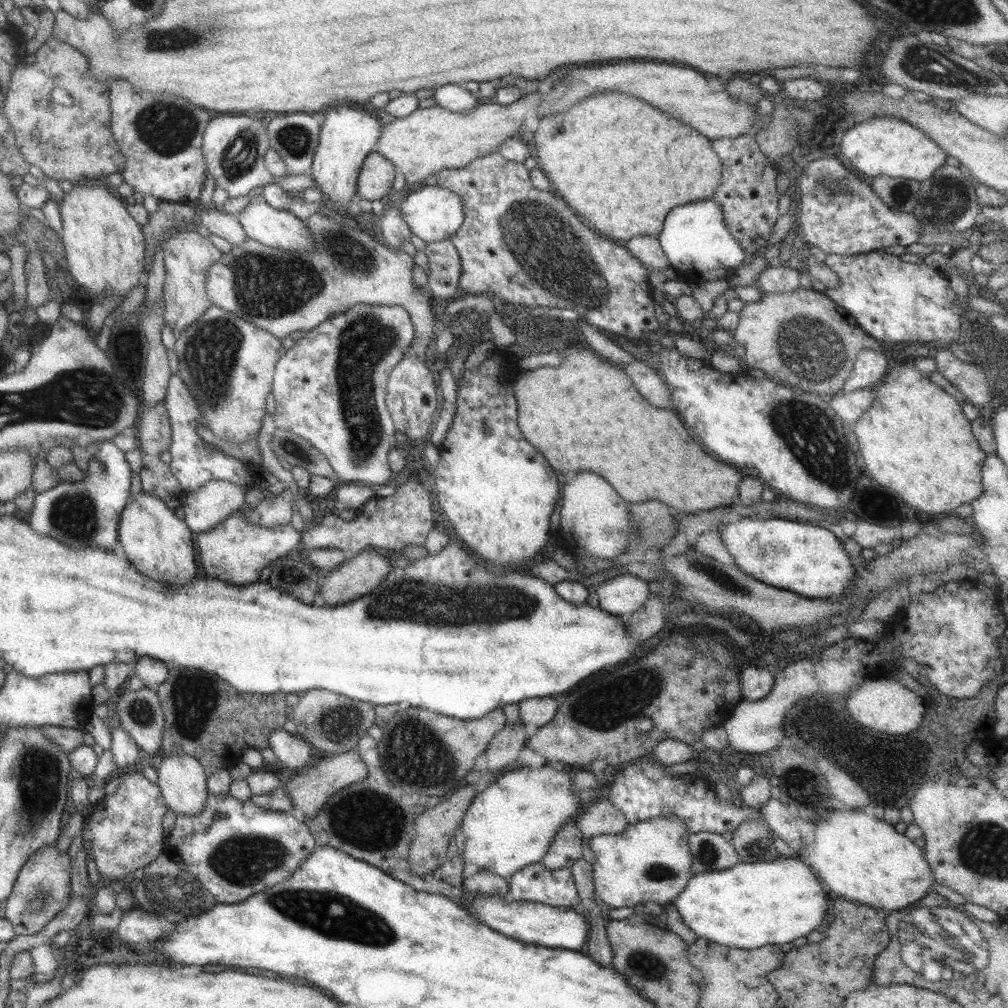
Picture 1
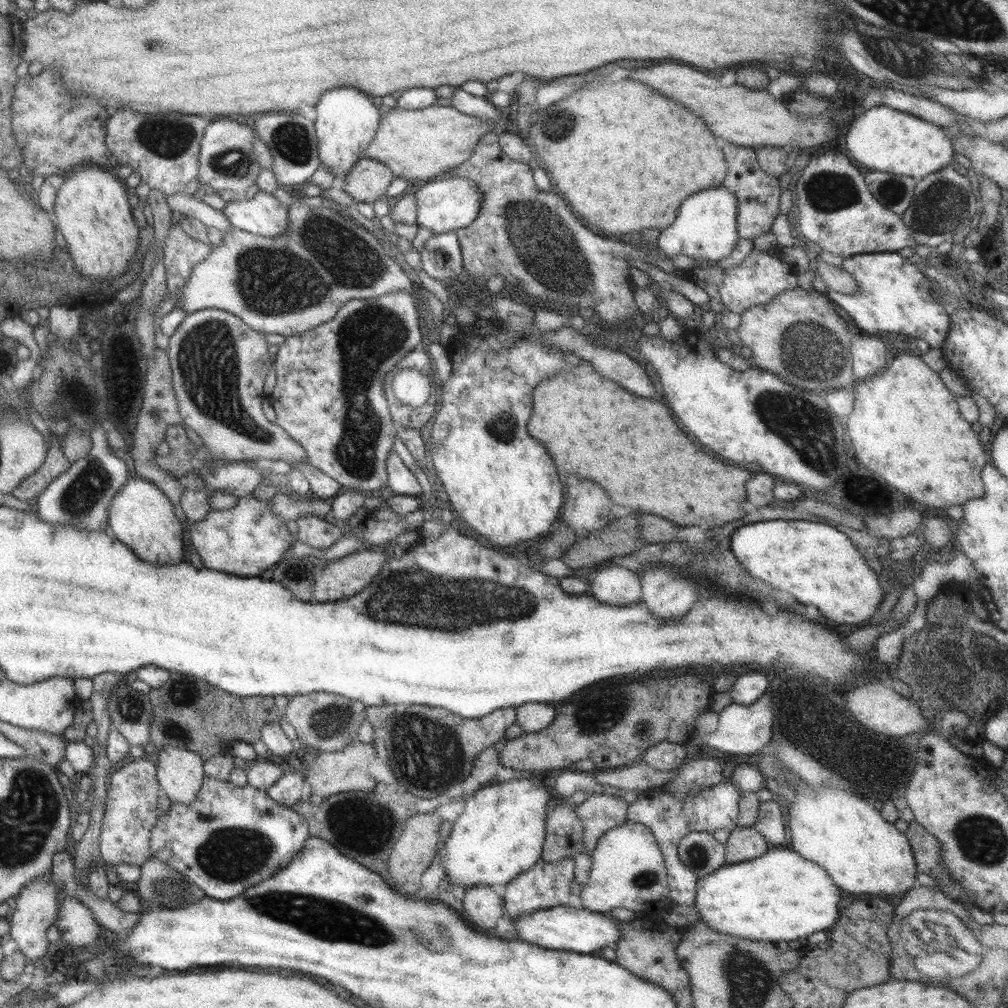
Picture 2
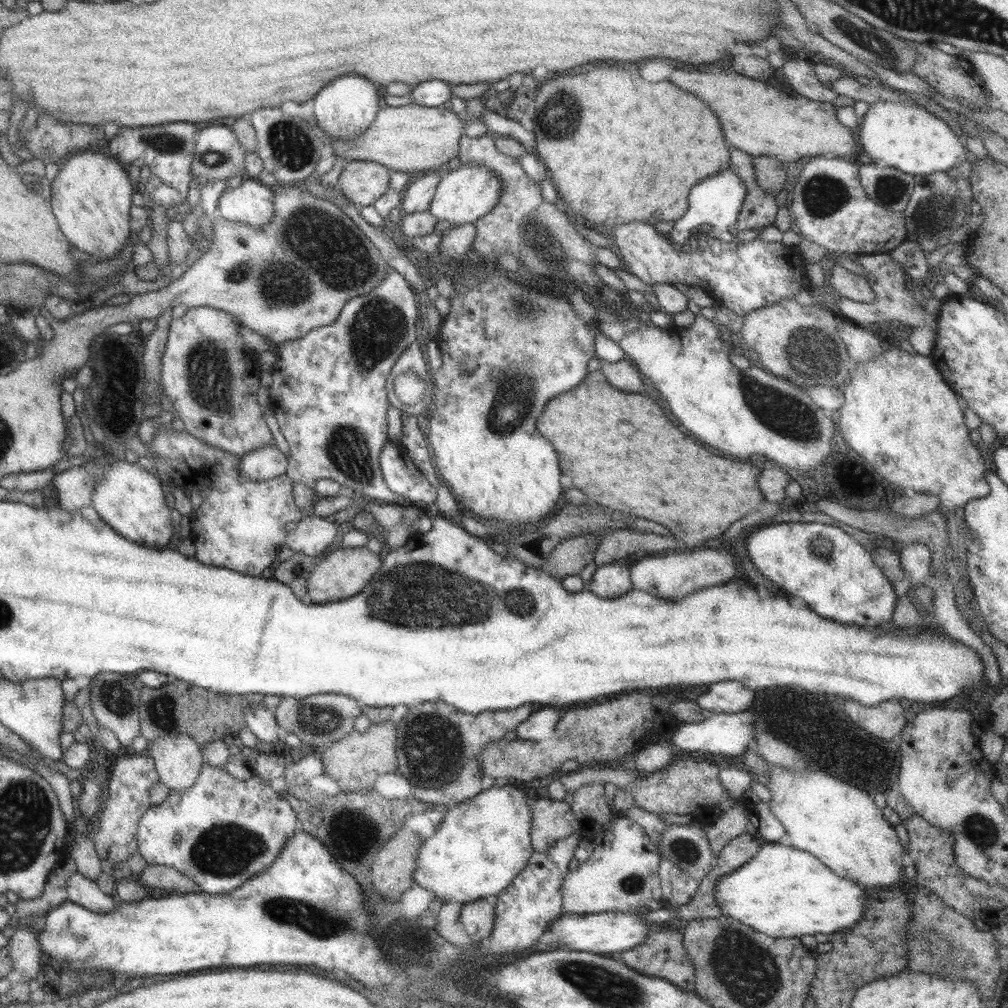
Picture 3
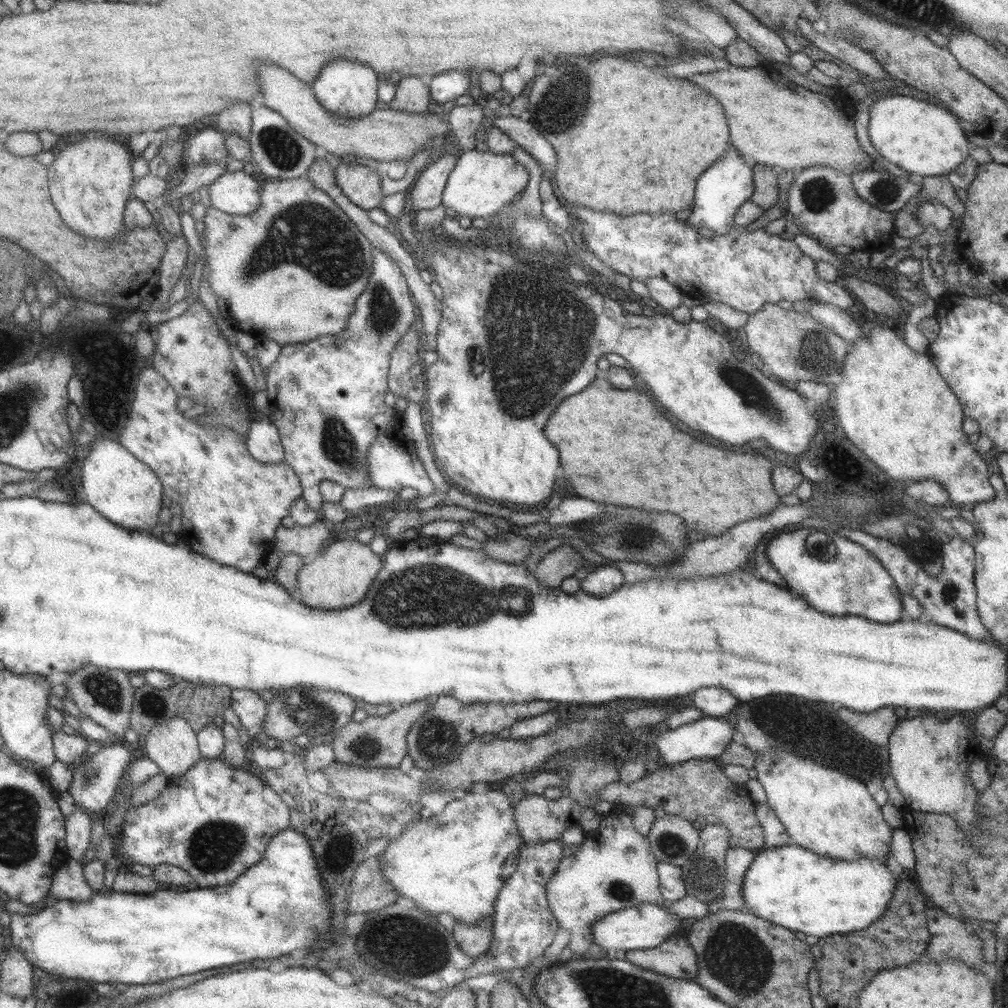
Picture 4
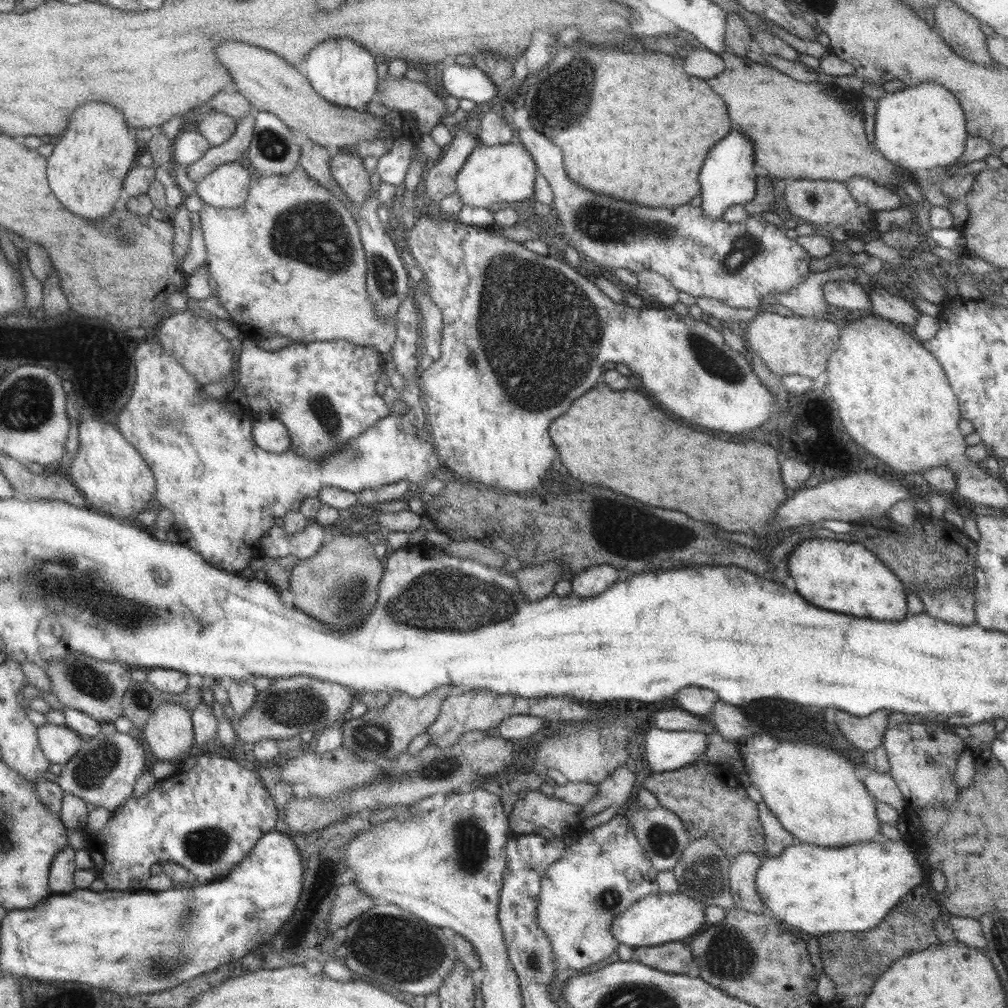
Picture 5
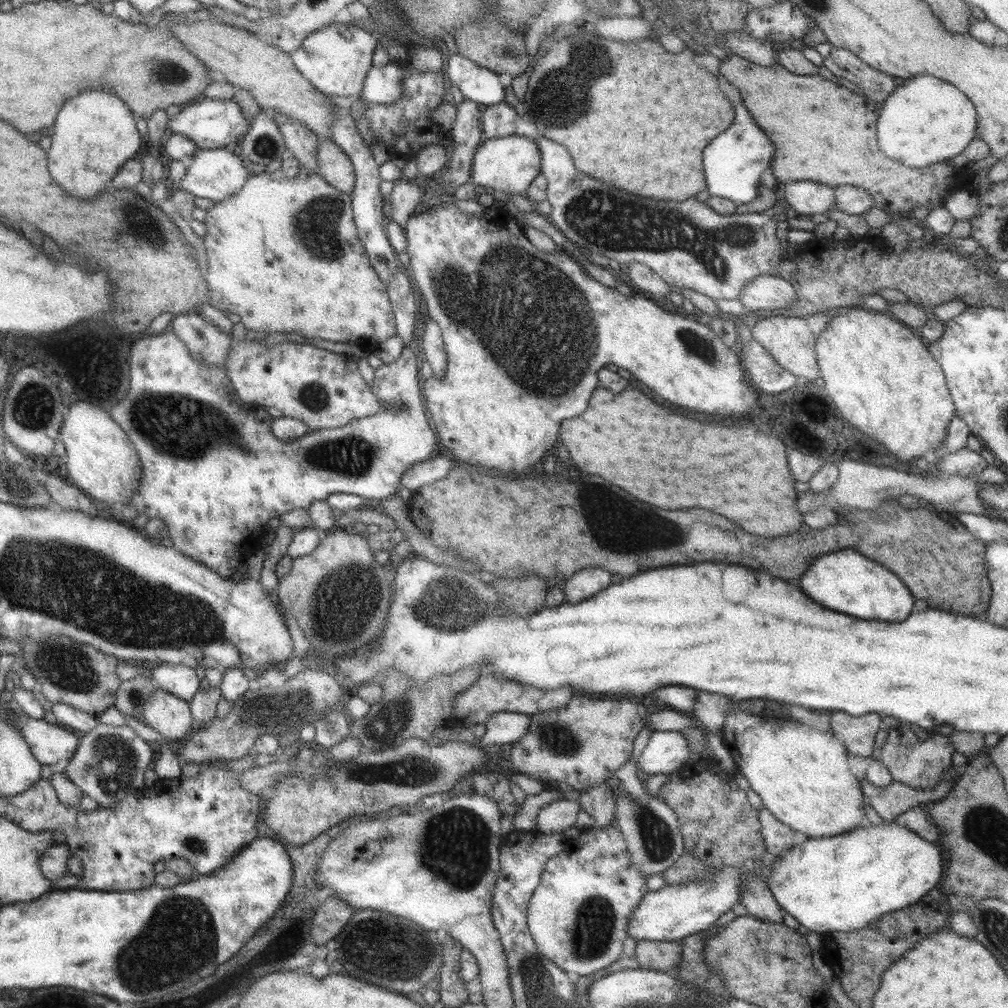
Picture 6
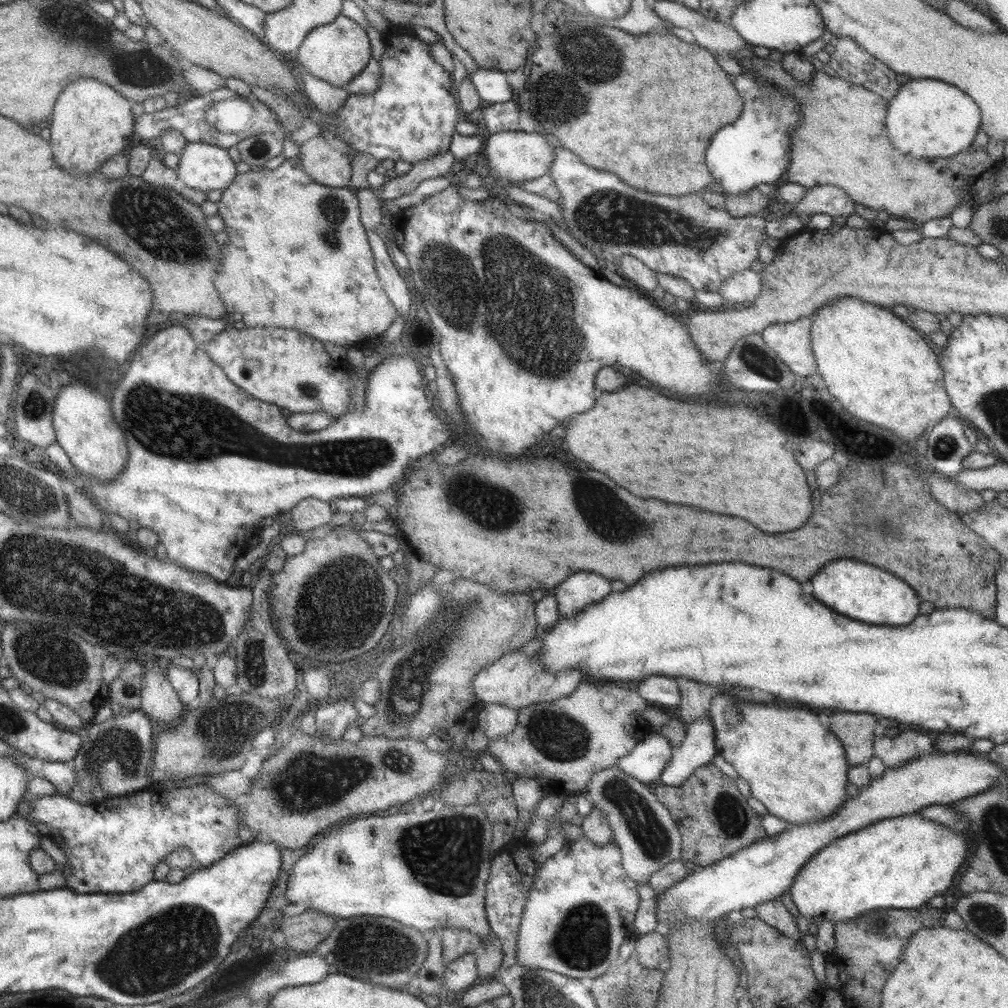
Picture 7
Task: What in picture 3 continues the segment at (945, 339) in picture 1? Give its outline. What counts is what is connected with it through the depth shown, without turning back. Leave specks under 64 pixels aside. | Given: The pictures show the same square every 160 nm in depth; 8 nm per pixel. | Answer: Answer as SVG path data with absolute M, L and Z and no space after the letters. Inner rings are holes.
M889 252L877 254L861 253L856 255L855 264L863 271L863 277L874 292L874 297L869 302L854 301L847 297L839 297L835 300L835 306L840 314L849 321L859 324L862 327L877 322L891 322L897 320L901 324L906 324L911 328L923 328L928 326L936 330L937 314L930 315L923 308L921 303L917 302L911 295L911 292L905 287L906 272L901 265L898 265Z

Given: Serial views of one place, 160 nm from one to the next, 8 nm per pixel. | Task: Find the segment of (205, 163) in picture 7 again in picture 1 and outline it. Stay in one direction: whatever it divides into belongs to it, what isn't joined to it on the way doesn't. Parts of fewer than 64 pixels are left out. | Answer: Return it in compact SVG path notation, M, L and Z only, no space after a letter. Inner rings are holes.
M261 194L251 195L245 208L235 216L248 238L256 240L259 244L293 252L309 252L314 248L311 233L305 223L292 212L271 208Z

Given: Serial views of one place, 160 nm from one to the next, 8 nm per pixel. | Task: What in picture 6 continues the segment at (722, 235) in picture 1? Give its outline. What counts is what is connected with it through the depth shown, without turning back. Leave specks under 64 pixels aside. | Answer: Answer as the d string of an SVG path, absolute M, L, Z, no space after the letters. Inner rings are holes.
M742 101L734 108L735 118L731 126L719 136L715 136L715 140L711 140L703 150L703 174L710 197L718 196L737 205L747 204L757 196L759 175L769 168L775 147L749 118Z

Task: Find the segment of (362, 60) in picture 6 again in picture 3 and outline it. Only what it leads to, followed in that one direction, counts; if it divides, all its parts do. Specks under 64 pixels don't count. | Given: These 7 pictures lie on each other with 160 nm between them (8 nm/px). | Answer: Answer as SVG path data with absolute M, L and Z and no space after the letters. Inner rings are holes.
M347 74L333 78L333 81L323 85L311 100L318 130L329 139L355 141L355 138L366 131L380 109L377 103L380 93L380 89L375 84L369 83L367 78L361 76Z

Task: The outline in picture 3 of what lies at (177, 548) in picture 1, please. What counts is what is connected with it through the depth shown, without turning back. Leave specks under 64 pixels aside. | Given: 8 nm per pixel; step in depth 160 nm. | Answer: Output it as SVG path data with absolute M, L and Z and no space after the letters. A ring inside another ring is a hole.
M126 460L115 461L105 468L101 481L95 482L91 493L91 506L95 513L119 536L133 543L153 549L166 547L173 536L173 526L159 479L137 463Z

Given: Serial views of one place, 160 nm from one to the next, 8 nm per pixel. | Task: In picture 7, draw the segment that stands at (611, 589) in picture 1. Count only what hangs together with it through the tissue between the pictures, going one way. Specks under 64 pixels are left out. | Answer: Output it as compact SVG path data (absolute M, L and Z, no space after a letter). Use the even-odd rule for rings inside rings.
M577 571L570 574L554 588L557 614L561 618L575 616L588 604L601 600L611 592L611 584L600 574L591 571Z

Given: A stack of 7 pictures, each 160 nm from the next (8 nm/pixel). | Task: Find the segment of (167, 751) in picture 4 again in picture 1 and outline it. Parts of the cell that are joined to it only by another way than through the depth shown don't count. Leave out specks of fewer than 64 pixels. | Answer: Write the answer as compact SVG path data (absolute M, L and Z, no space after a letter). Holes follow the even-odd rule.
M160 755L157 763L157 786L166 806L176 813L199 814L208 795L203 766L185 755Z

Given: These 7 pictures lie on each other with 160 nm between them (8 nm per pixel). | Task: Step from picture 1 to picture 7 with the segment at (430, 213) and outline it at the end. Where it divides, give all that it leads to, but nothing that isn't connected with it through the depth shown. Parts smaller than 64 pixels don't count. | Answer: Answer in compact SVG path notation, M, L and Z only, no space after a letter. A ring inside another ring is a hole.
M509 131L490 134L485 140L485 148L482 153L487 166L488 181L497 180L498 183L513 184L520 186L526 180L539 178L542 174L548 173L554 154L551 146L547 145L542 134L535 132L525 133Z

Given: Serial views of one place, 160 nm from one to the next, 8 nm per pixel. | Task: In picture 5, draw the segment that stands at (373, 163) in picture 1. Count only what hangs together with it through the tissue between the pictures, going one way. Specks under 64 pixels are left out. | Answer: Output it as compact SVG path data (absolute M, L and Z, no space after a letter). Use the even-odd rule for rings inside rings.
M340 150L330 157L330 173L344 195L356 206L362 205L371 194L368 172L357 155Z

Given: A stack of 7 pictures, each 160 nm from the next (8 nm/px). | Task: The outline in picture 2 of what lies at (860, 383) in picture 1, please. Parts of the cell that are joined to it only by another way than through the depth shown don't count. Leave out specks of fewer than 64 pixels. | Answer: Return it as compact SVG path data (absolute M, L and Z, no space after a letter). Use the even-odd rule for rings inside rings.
M859 334L851 337L852 375L855 381L867 379L883 369L889 362L888 350L879 338Z

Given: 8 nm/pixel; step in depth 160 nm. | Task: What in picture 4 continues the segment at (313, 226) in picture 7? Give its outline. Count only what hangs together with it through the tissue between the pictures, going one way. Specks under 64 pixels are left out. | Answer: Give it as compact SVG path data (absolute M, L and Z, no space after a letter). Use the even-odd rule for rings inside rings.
M305 176L260 178L260 201L251 214L235 216L210 206L202 221L207 284L217 298L225 300L229 320L237 331L251 334L256 341L274 340L281 346L304 343L345 328L355 299L367 287L374 248L347 215Z

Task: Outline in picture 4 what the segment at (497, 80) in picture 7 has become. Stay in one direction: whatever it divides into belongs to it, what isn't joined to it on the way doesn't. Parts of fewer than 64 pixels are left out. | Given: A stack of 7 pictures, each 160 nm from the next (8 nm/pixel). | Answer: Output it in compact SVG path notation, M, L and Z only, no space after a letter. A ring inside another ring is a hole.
M448 71L427 79L432 107L438 109L448 100L467 95L469 79L469 75L463 75L457 71Z

